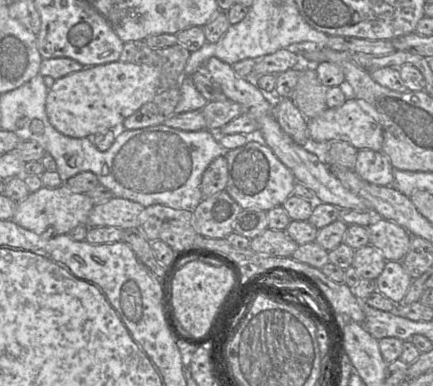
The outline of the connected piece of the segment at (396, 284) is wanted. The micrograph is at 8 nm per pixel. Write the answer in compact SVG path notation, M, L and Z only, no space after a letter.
M386 261L382 273L376 279L377 291L395 303L401 303L412 281L401 262Z

